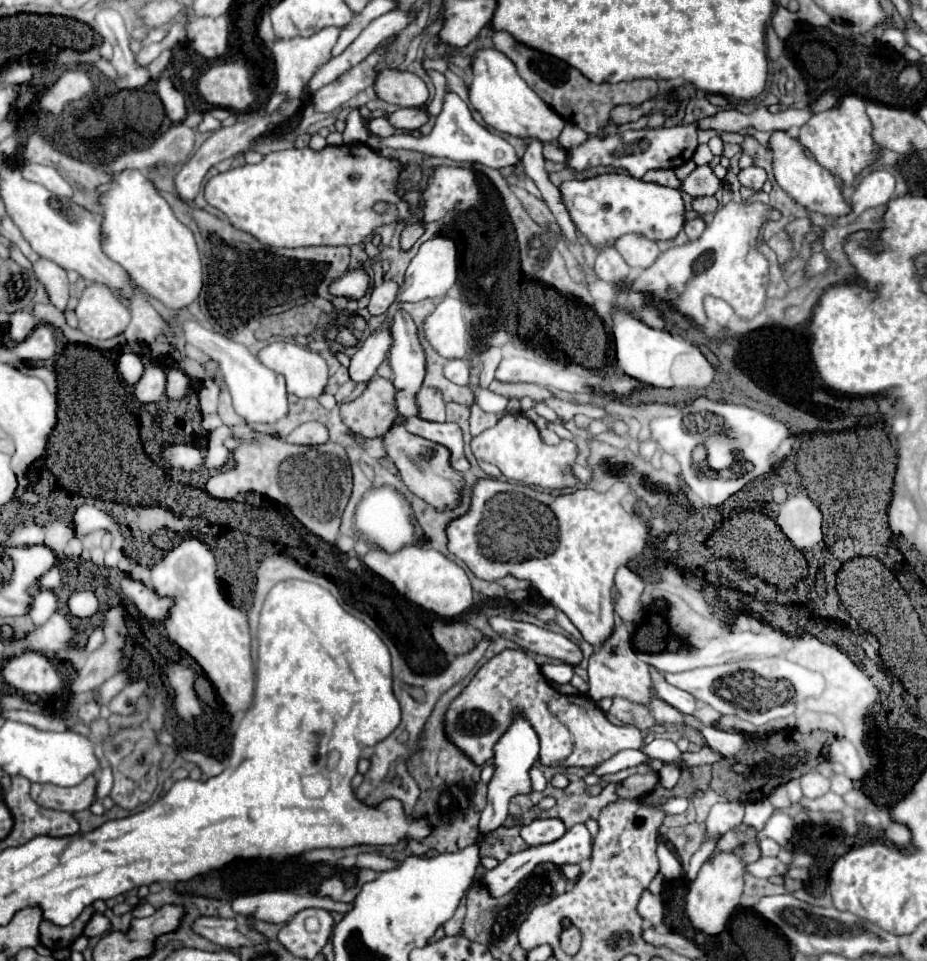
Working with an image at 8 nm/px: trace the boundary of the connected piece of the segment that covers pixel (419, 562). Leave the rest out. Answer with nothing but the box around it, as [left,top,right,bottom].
[363,545,473,619]

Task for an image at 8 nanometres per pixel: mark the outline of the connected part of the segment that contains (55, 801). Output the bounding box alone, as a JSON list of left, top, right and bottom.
[31,777,95,813]

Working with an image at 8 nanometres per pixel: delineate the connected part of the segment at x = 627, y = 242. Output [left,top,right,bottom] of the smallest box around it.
[615,233,661,269]

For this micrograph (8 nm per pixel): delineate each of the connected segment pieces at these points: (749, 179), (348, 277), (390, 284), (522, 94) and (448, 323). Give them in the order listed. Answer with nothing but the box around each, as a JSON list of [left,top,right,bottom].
[[737,165,767,191],[329,267,371,301],[367,281,399,315],[469,49,565,141],[423,297,467,359]]

